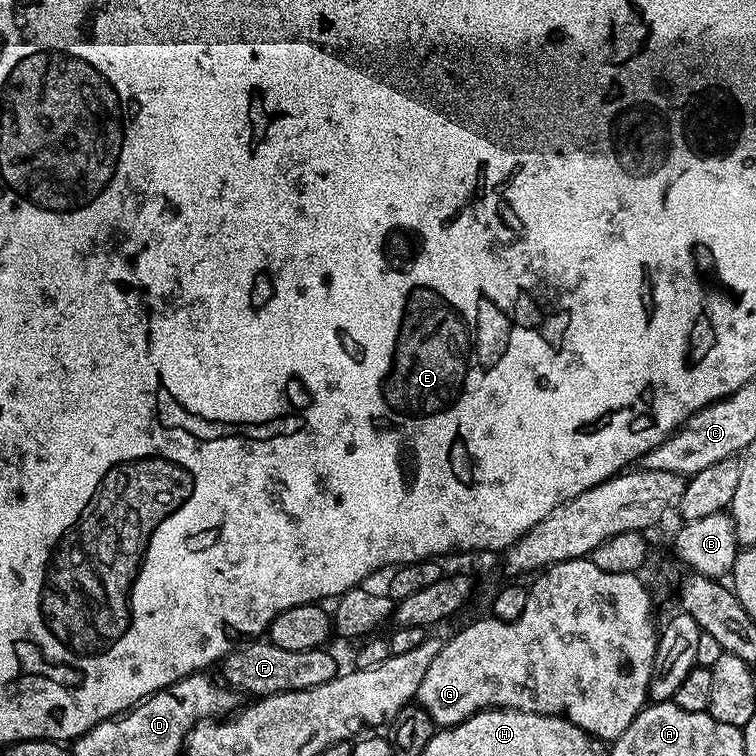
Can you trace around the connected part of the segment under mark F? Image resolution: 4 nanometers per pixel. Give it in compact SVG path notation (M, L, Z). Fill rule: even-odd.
M244 642L233 647L219 665L223 683L236 689L237 693L249 692L249 697L263 698L279 692L310 690L330 682L338 674L336 660L328 653L327 647L314 650L282 650L271 642ZM264 643L264 644L260 644Z

